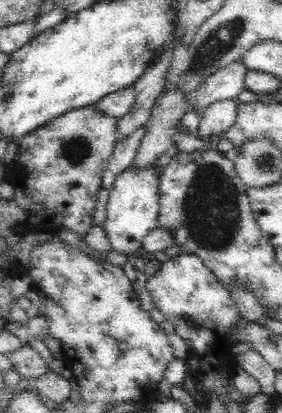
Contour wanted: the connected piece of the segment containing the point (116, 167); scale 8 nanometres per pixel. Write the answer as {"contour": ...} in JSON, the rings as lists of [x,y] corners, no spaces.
{"contour":[[[140,126],[132,135],[120,139],[114,146],[108,165],[103,171],[101,189],[109,194],[114,187],[116,177],[131,167],[131,161],[139,146],[139,139],[144,135],[145,129]]]}

